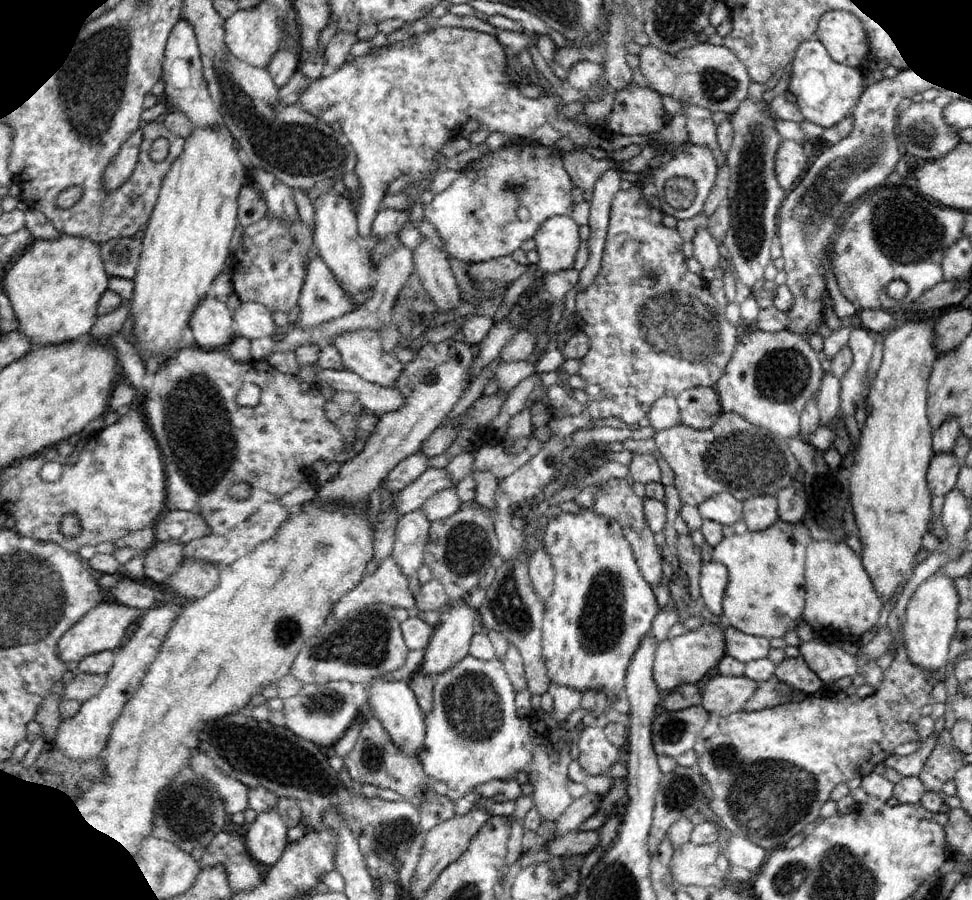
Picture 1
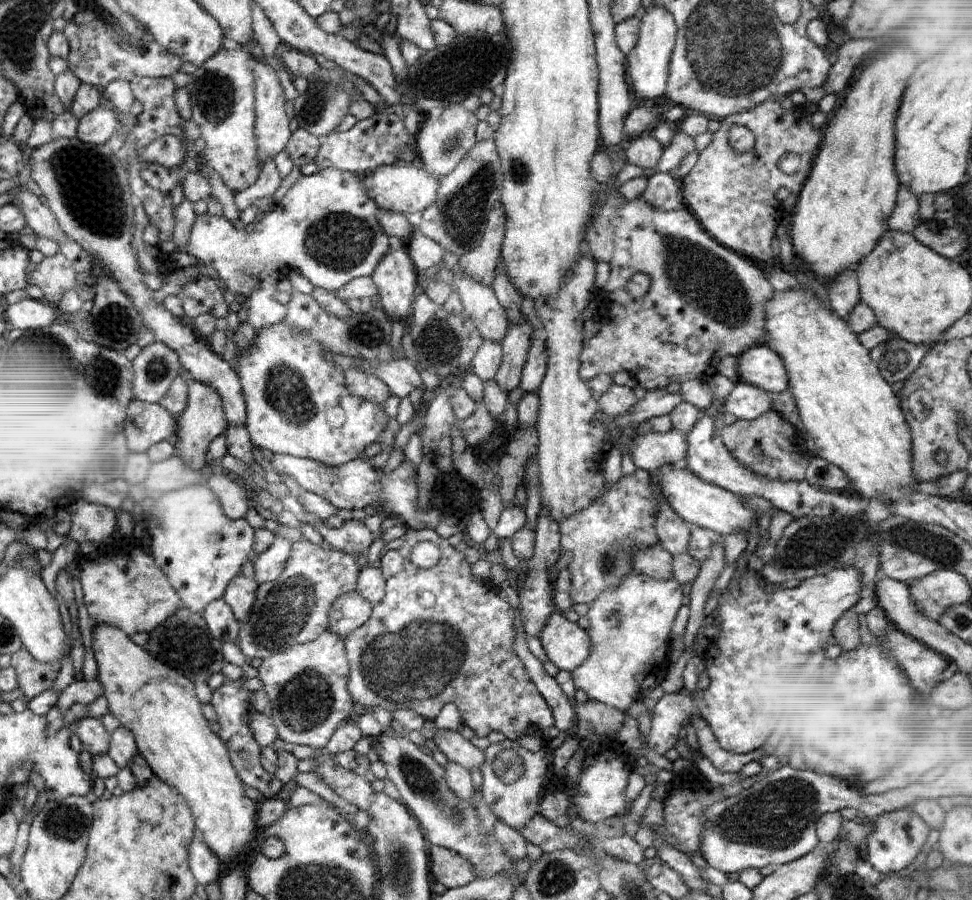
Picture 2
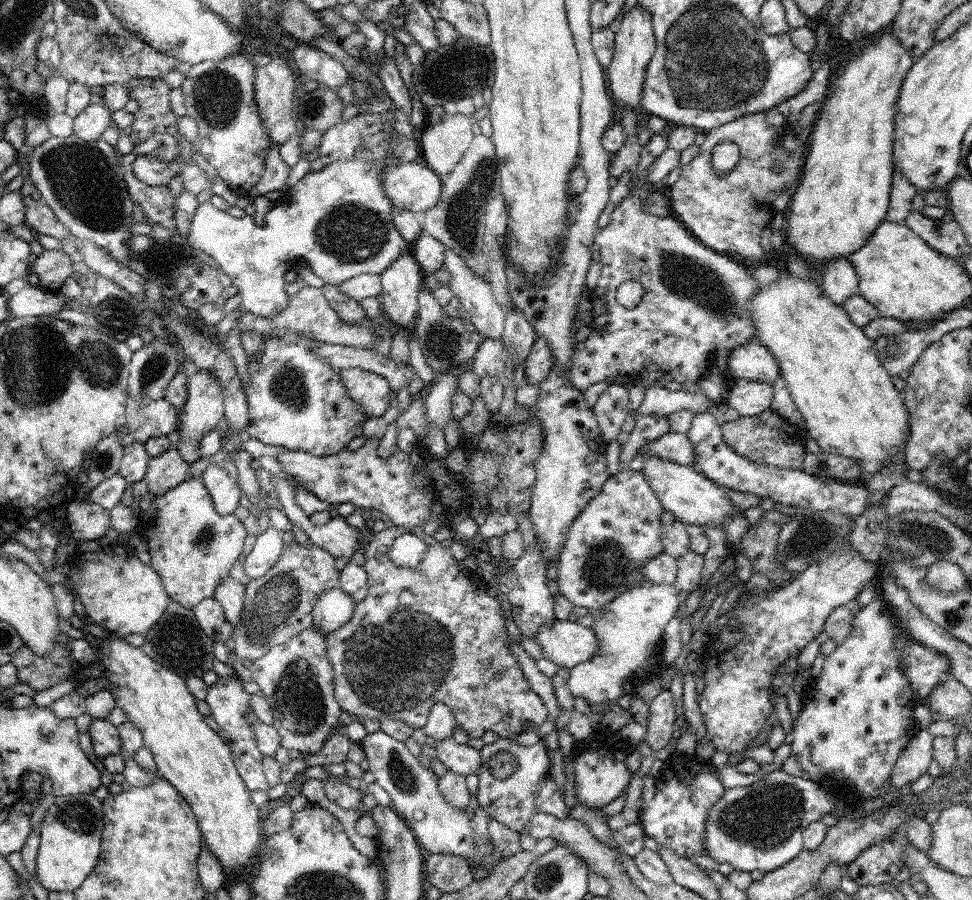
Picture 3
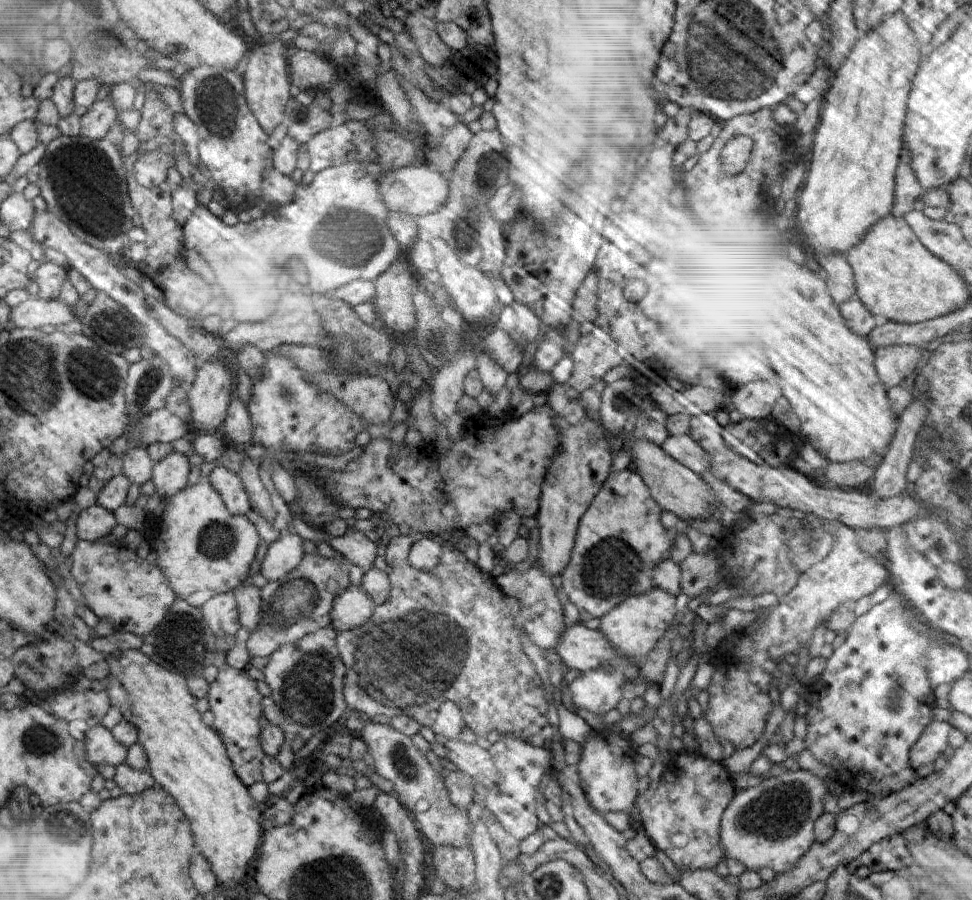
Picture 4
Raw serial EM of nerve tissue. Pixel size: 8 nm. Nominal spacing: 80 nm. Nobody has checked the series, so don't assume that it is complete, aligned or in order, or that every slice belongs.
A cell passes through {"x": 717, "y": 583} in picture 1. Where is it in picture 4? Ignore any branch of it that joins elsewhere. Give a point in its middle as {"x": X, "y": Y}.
{"x": 235, "y": 494}

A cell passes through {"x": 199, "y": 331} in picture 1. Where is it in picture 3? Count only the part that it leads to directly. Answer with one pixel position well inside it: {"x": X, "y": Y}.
{"x": 752, "y": 362}

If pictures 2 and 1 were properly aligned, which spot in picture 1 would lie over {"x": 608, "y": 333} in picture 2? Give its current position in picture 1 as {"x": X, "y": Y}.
{"x": 319, "y": 456}

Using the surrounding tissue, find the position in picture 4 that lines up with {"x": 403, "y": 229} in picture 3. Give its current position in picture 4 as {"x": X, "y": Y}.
{"x": 397, "y": 232}

